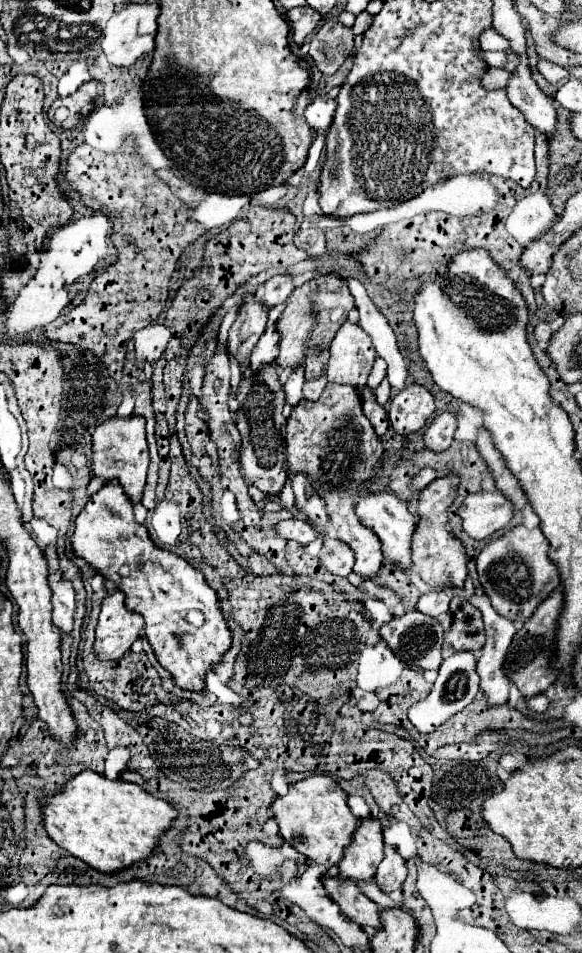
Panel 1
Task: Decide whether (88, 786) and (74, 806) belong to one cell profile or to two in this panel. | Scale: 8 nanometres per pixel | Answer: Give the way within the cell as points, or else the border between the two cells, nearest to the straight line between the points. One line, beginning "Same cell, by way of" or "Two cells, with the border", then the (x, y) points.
Same cell, by way of (79, 791)

